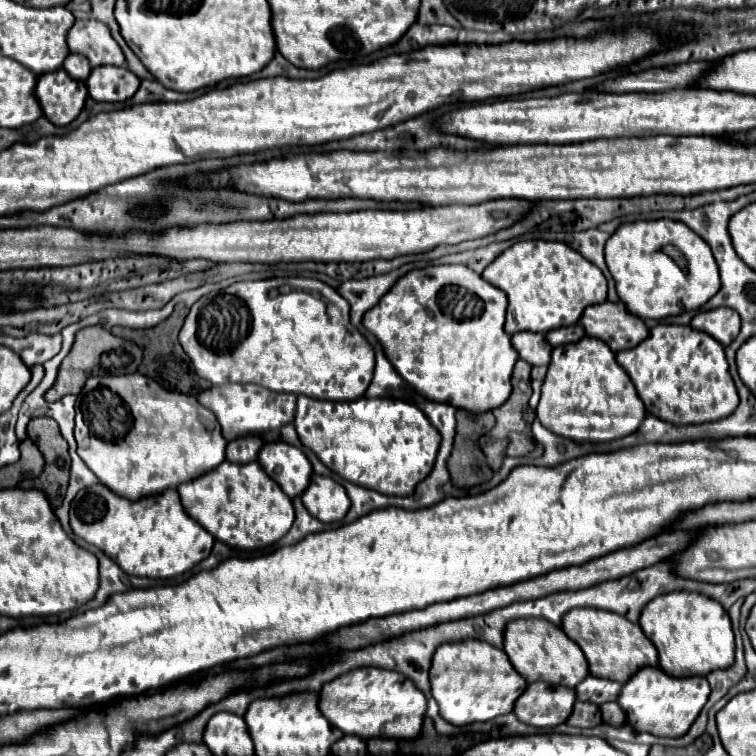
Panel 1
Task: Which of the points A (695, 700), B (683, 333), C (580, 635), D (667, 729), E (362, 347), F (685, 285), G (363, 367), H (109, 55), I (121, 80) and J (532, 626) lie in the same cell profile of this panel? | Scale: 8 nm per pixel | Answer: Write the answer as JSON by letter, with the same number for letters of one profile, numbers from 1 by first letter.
{"A":1,"B":2,"C":3,"D":1,"E":4,"F":5,"G":4,"H":6,"I":7,"J":8}

